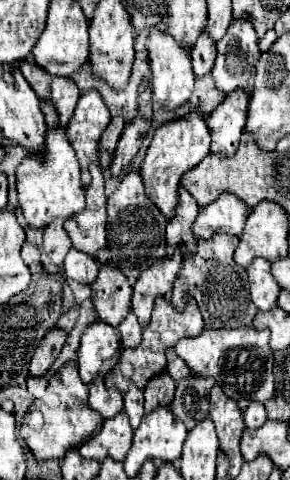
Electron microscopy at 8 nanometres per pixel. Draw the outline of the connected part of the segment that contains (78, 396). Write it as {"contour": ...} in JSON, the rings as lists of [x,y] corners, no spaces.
{"contour":[[[76,362],[64,364],[48,382],[46,394],[40,400],[34,400],[30,410],[26,412],[20,436],[26,440],[28,448],[42,462],[48,458],[62,458],[68,446],[80,446],[86,438],[96,434],[102,428],[102,416],[88,406],[88,386],[78,376]]]}

